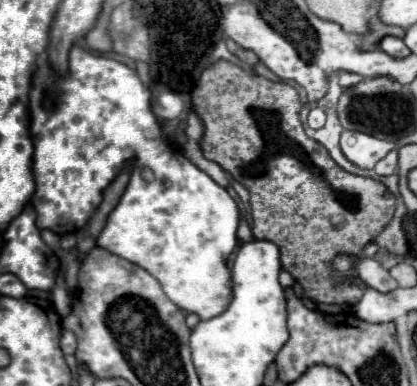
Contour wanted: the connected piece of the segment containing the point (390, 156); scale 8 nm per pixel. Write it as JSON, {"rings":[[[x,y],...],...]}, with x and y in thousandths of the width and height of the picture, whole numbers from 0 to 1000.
{"rings":[[[933,391],[904,427],[899,448],[904,453],[942,453],[952,443],[952,391]]]}

